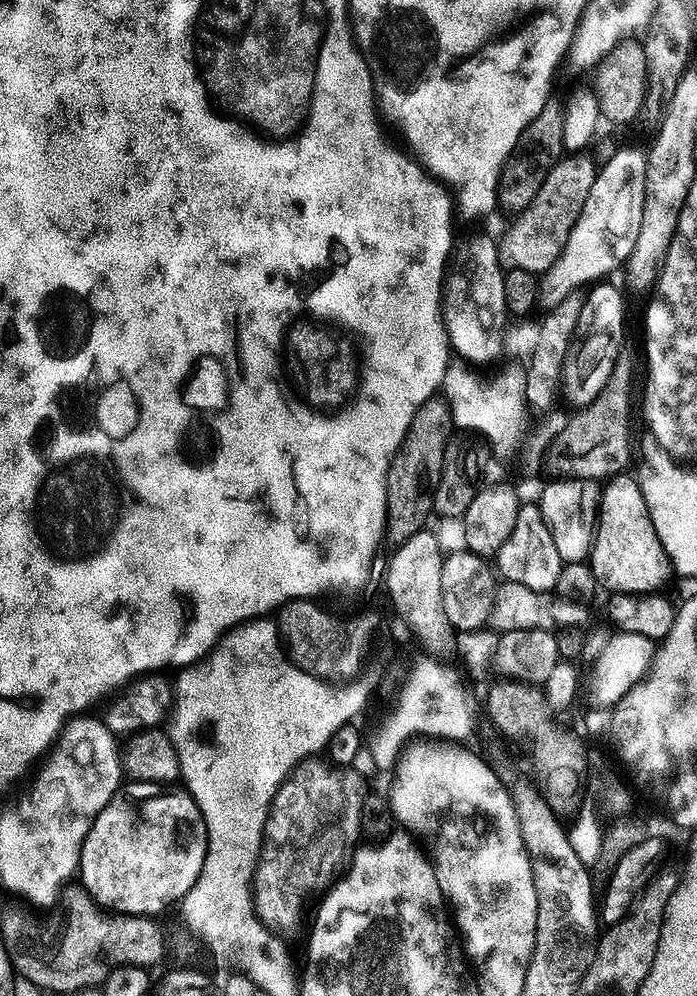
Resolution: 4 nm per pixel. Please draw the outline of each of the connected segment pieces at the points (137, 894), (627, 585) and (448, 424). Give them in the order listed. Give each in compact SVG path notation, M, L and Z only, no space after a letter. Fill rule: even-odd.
M152 800L144 808L144 828L136 812L124 812L120 802L108 804L94 818L80 851L78 880L90 898L99 907L125 916L155 917L156 912L175 905L194 886L202 870L202 862L208 853L208 835L198 806L188 802L167 804L166 801Z
M628 475L613 476L599 489L596 535L592 537L590 553L592 577L601 589L608 588L609 593L655 592L663 589L668 572L670 576L670 561L648 517L640 481L635 475Z
M433 398L425 402L414 414L410 430L390 462L386 478L386 516L384 518L383 543L393 550L399 549L414 534L425 527L432 512L432 496L442 474L442 458L448 441L453 439L454 425L451 410L443 399Z

